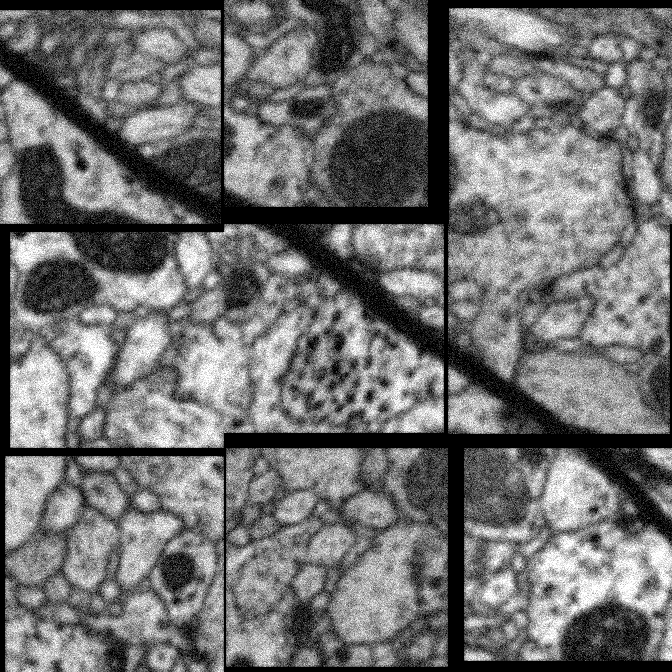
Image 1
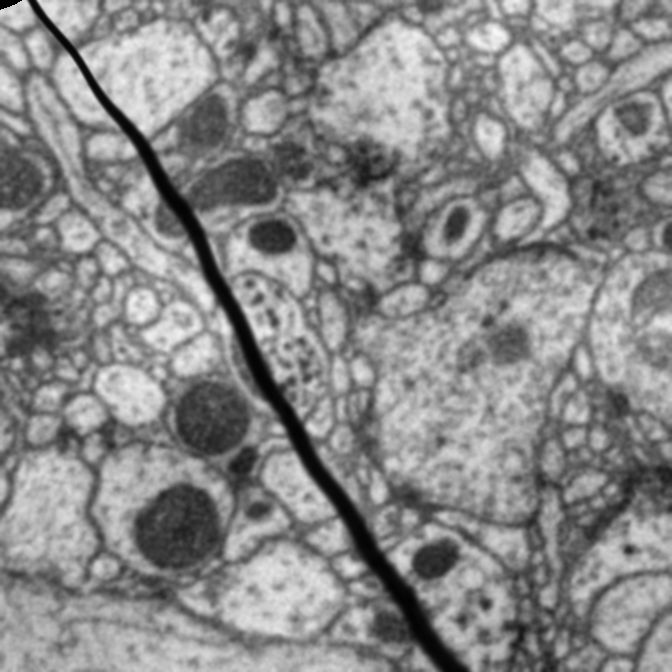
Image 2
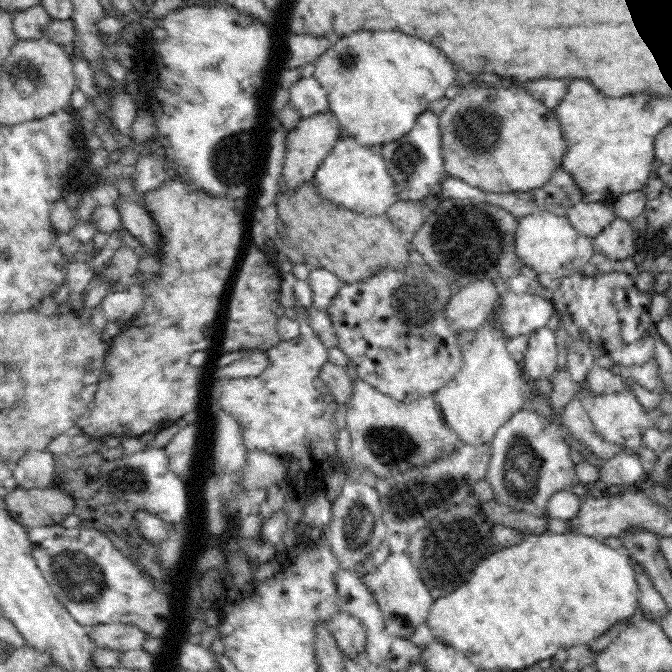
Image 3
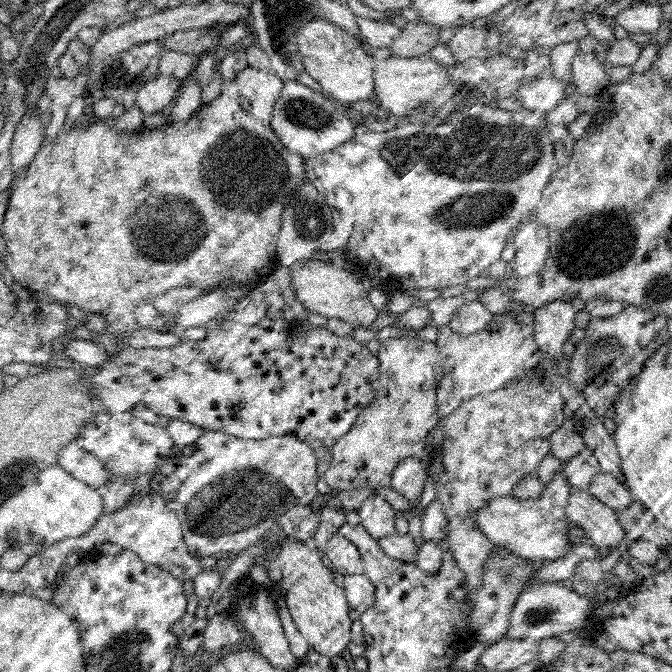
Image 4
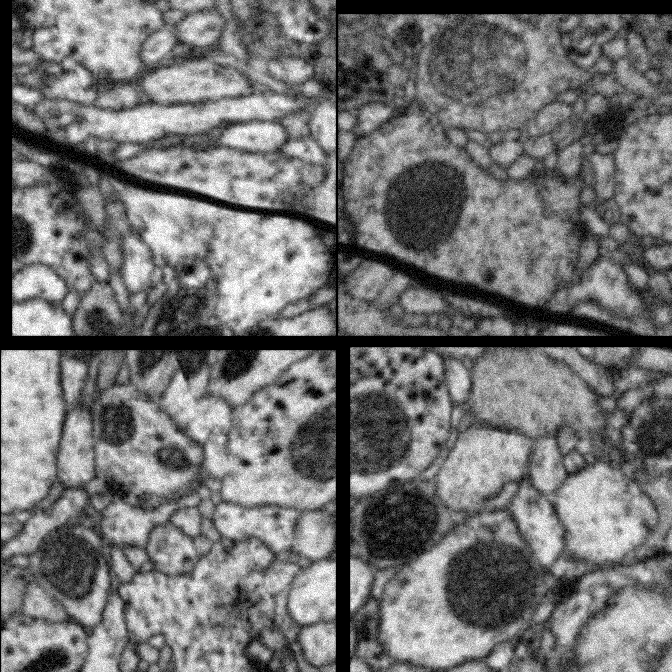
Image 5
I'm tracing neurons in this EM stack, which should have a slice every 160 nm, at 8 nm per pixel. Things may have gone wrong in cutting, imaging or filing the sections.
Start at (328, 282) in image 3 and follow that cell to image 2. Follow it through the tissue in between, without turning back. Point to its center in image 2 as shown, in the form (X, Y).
(320, 423)

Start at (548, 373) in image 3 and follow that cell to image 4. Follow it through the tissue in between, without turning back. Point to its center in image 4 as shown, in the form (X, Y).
(376, 517)

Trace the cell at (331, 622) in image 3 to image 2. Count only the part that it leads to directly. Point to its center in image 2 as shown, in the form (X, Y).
(313, 40)

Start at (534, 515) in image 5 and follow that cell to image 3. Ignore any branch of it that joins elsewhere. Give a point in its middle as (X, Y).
(415, 160)

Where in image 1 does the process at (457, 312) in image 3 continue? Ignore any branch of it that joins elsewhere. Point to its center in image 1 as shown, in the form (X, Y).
(373, 508)

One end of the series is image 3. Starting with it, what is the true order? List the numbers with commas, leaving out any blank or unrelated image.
3, 2, 5, 1, 4

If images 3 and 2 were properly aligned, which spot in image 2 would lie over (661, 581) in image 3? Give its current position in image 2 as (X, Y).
(37, 84)

